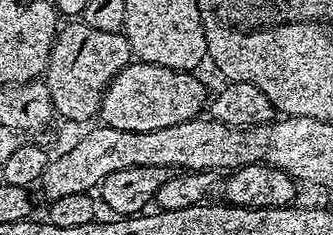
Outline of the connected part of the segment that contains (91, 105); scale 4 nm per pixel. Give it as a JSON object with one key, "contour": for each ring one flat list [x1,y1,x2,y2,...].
{"contour":[[69,22,69,24,58,31,57,37,53,40,53,48,49,52,49,60,45,63,43,73,43,83,45,89,51,94,53,111,58,117,65,120,74,120,81,124,84,120,89,120,98,115,101,110,101,95,105,93,105,88,134,59,133,47,129,45,129,40,125,37,124,31,108,32,107,30,95,30,83,22]]}

